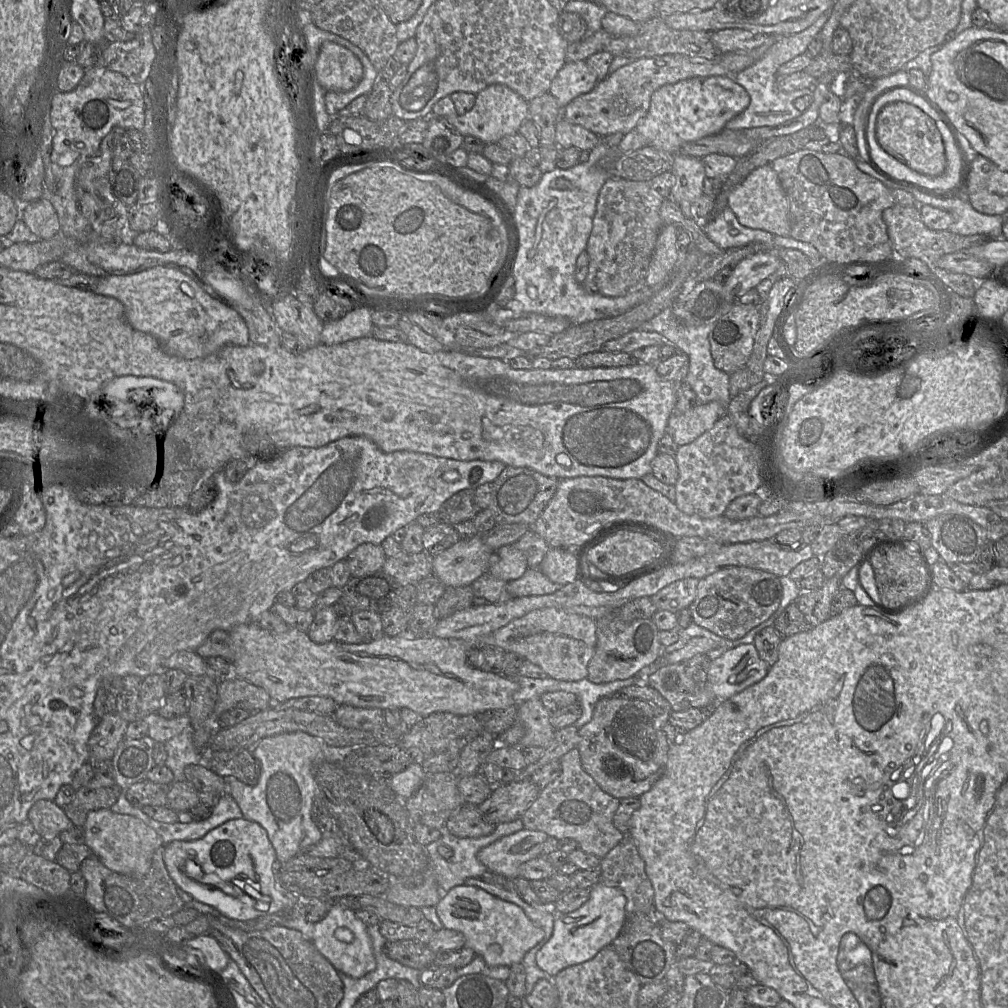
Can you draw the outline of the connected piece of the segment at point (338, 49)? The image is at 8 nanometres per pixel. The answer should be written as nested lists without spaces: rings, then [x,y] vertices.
[[[325,41],[319,49],[315,73],[319,84],[326,91],[346,92],[362,80],[363,66],[347,48]]]

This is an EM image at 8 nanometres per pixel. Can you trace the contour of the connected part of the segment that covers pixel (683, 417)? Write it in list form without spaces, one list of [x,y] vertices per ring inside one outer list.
[[[717,401],[697,404],[685,413],[670,415],[667,433],[678,446],[686,445],[710,430],[719,418],[727,414],[726,408]]]

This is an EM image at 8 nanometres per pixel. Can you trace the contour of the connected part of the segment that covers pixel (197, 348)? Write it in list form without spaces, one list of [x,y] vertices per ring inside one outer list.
[[[155,266],[144,271],[100,277],[95,293],[119,300],[130,325],[157,339],[164,353],[187,360],[207,357],[224,346],[250,344],[247,326],[238,312],[207,294],[191,277],[169,267]]]

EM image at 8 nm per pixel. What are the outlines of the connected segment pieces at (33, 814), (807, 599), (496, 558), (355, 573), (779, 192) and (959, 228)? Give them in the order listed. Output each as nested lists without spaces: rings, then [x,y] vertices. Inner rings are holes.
[[[39,800],[28,812],[28,819],[42,838],[51,839],[67,830],[74,824],[67,817],[63,808],[53,800]]]
[[[832,577],[826,579],[823,586],[819,589],[801,591],[796,603],[812,627],[831,617],[831,603],[840,588],[841,578]]]
[[[514,544],[494,550],[488,572],[495,578],[509,582],[520,578],[528,569],[527,558]]]
[[[363,543],[355,548],[345,560],[351,577],[360,577],[382,570],[386,559],[381,545]]]
[[[771,165],[754,169],[735,186],[729,194],[728,207],[739,223],[747,228],[760,229],[776,236],[790,236],[789,203]]]
[[[861,159],[854,160],[860,171],[878,179],[889,189],[903,188],[913,195],[917,204],[930,205],[950,213],[953,217],[953,223],[948,229],[950,232],[963,236],[981,234],[989,238],[1003,238],[1002,224],[1005,217],[1003,215],[987,215],[978,212],[968,201],[966,192],[960,197],[938,198],[922,193],[918,186],[906,181],[889,181],[875,172],[867,162]]]

